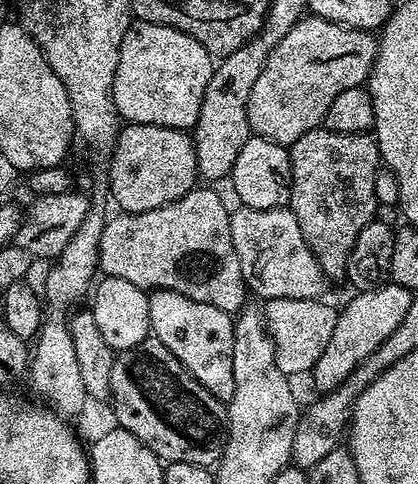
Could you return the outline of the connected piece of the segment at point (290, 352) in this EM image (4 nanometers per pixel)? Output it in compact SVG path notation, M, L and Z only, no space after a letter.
M272 298L264 305L266 330L276 351L276 367L288 375L294 373L309 374L315 363L324 355L324 347L328 347L328 338L336 328L338 309L325 305L325 300Z

